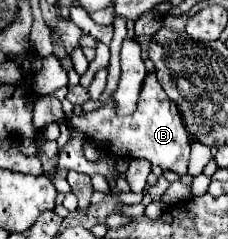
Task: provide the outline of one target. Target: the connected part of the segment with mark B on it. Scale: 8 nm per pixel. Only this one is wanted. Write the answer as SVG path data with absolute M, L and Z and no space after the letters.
M146 76L138 108L128 118L118 118L114 112L114 100L110 98L104 108L86 112L84 116L76 116L68 122L68 128L80 130L86 138L94 140L98 148L112 152L122 158L144 158L154 166L160 166L162 170L172 170L180 176L188 172L188 160L190 160L190 142L188 132L182 124L182 118L178 116L176 104L168 100L162 86L158 84L156 76Z

